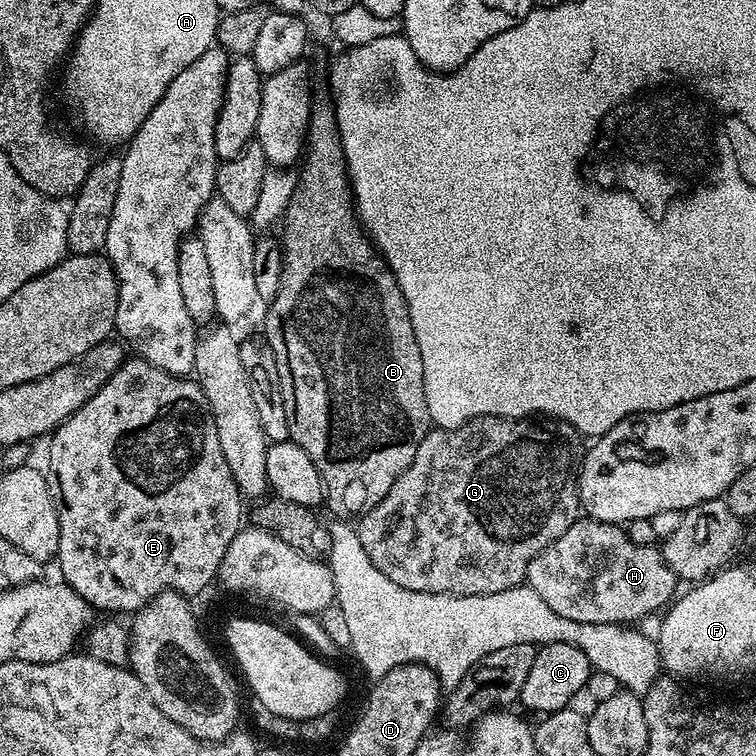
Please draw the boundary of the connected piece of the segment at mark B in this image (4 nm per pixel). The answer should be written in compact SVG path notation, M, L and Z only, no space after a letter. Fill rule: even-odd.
M308 126L308 135L306 137L306 151L302 156L302 165L304 169L298 172L298 179L296 182L296 189L292 192L292 201L288 203L286 213L282 218L282 225L284 224L284 269L280 272L280 283L275 285L274 295L271 297L270 303L268 304L268 318L272 321L272 336L273 341L284 339L284 350L288 358L286 362L281 362L278 366L278 378L282 382L282 398L286 402L286 422L288 423L288 439L293 440L298 446L302 446L302 450L306 450L306 454L310 454L310 462L314 462L314 466L318 466L318 474L322 478L324 483L324 495L326 497L326 508L329 508L333 513L331 514L336 518L359 518L364 515L365 512L369 512L374 506L378 506L386 494L390 494L390 486L394 486L394 482L398 482L398 478L405 472L410 466L410 462L414 462L414 454L418 454L418 446L422 446L422 438L426 438L426 434L430 430L432 419L428 413L428 407L426 406L426 390L424 389L424 375L422 374L422 350L418 350L418 338L414 338L414 326L410 322L410 310L406 306L406 298L402 294L402 290L398 286L396 276L385 264L383 256L376 251L376 245L372 243L371 239L366 235L365 229L362 227L357 215L356 205L354 203L354 197L352 194L352 186L348 178L348 163L344 157L344 151L342 150L342 142L340 141L340 131L334 130L334 138L314 138L314 126ZM276 296L288 296L284 298L284 308L280 308L280 302Z

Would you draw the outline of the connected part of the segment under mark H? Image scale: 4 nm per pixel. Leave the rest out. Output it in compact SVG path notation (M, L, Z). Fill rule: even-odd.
M581 518L572 523L570 530L566 530L562 538L543 548L528 563L526 584L536 591L538 598L542 598L546 606L550 606L550 610L554 610L554 614L562 614L562 618L574 618L574 622L628 626L636 622L632 620L640 620L651 612L659 613L667 609L677 595L678 577L665 563L661 551L650 544L638 546L621 525Z

